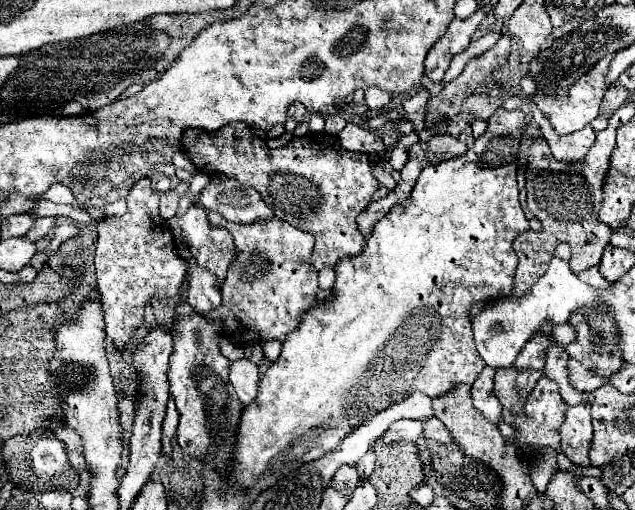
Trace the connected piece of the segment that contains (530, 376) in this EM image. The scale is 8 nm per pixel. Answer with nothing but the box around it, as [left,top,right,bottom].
[494,369,542,411]

